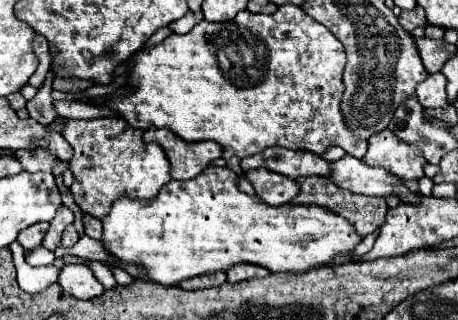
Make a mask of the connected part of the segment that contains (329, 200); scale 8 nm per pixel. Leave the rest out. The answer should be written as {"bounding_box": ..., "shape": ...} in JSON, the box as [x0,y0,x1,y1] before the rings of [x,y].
{"bounding_box":[293,177,387,237],"shape":[[[301,177],[299,185],[301,185],[301,191],[293,199],[293,203],[297,203],[297,205],[323,205],[323,207],[331,209],[333,213],[349,217],[349,221],[355,225],[355,229],[361,237],[365,237],[367,233],[373,233],[385,221],[387,207],[385,207],[383,197],[367,197],[367,195],[357,195],[351,191],[345,191],[339,185],[335,185],[331,179],[325,179],[325,177]]]}

